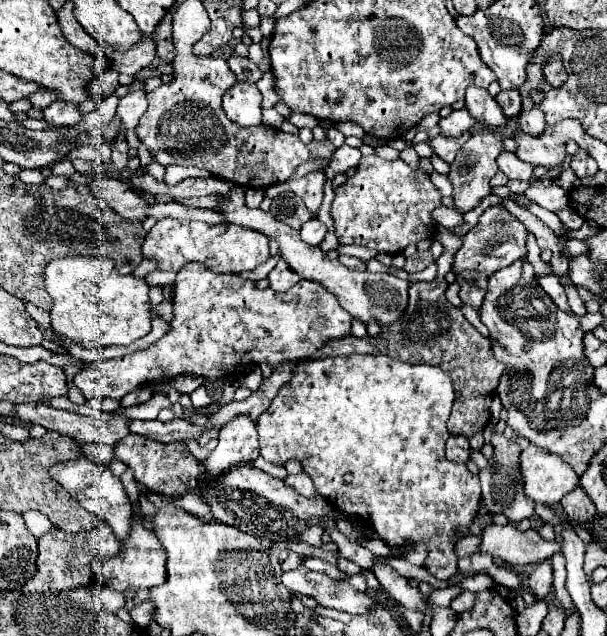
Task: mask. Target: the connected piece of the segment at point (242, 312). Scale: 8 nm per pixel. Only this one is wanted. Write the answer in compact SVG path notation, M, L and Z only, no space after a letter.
M191 261L181 267L177 279L173 283L173 319L167 323L167 333L153 345L143 351L135 351L131 355L89 363L81 369L73 385L87 397L115 397L121 399L129 391L145 383L167 383L177 375L191 373L201 375L213 381L223 381L229 377L237 377L241 367L263 365L267 363L271 369L277 369L283 363L297 363L305 357L315 355L321 347L325 347L333 339L343 339L351 331L351 319L347 319L347 311L339 305L337 297L331 295L321 283L301 279L285 293L275 293L273 289L257 289L253 281L241 279L235 275L219 275L211 273L211 269L203 263Z

